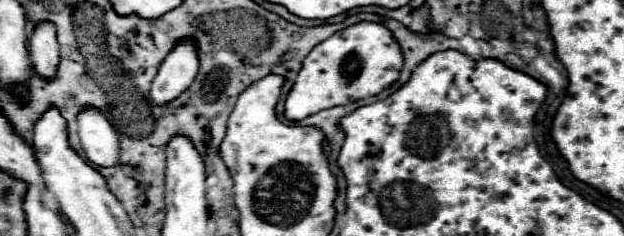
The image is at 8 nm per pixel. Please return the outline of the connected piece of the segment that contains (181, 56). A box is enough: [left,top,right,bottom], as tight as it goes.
[151,40,199,106]

